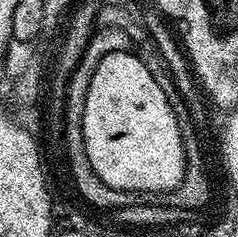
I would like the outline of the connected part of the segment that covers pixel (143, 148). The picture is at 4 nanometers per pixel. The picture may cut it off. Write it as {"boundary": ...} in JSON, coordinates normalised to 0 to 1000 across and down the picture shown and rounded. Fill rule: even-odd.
{"boundary":[[[555,211],[445,228],[395,295],[370,350],[353,460],[328,511],[328,553],[353,586],[361,667],[445,785],[555,810],[723,810],[773,747],[773,620],[748,549],[739,485],[714,464],[714,430],[681,380],[655,304],[634,304],[567,236]]]}

